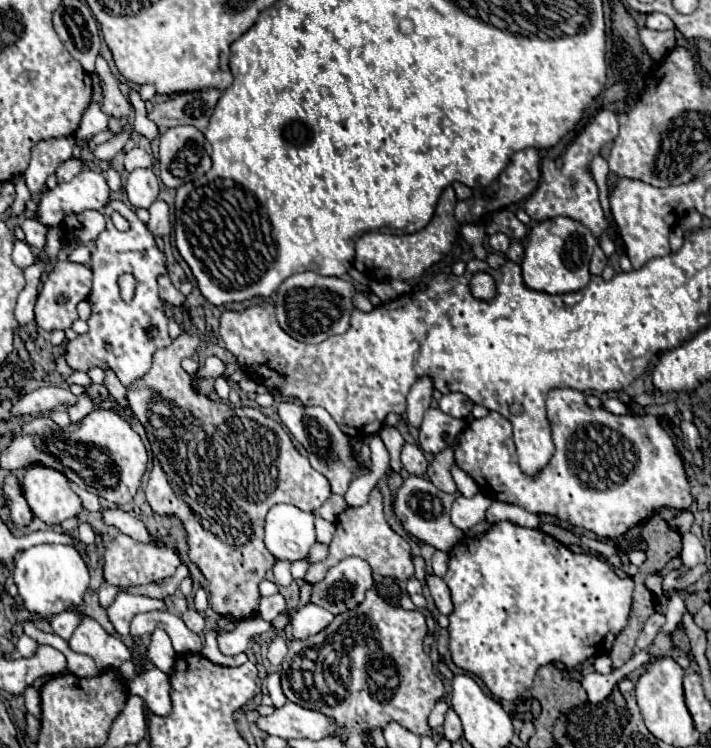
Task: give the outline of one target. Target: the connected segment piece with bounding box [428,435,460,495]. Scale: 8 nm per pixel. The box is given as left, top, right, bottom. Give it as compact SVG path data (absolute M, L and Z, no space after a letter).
M460 435L454 439L454 443L452 443L450 447L446 447L442 453L434 455L434 459L432 459L430 467L428 467L428 479L430 479L440 491L452 493L452 495L458 491L458 489L456 489L456 483L454 483L454 479L452 479L452 475L450 475L450 467L452 467L452 463L454 463L454 449L456 449L458 443L460 443Z

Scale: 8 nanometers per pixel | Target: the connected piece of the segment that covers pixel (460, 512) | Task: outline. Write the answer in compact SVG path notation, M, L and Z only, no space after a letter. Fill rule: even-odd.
M476 493L470 499L460 495L454 499L454 505L452 505L452 513L450 513L452 523L466 533L472 525L476 525L478 521L482 521L486 517L486 511L490 505L492 505L492 501L484 493Z

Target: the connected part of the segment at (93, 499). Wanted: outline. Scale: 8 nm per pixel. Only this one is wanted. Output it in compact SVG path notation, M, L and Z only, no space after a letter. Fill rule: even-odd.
M76 487L76 495L82 499L82 505L84 505L88 511L100 511L100 509L102 509L102 507L100 507L100 499L98 499L94 493Z

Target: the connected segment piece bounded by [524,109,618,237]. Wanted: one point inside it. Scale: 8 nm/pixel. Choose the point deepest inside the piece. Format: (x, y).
(570, 191)

